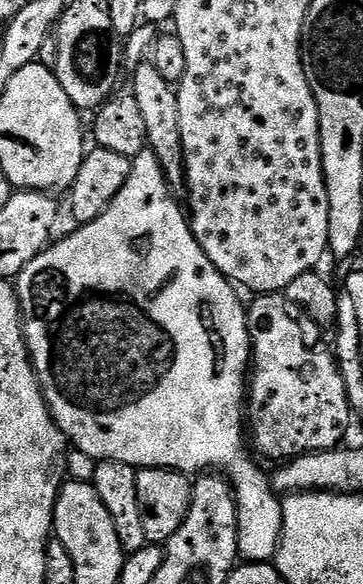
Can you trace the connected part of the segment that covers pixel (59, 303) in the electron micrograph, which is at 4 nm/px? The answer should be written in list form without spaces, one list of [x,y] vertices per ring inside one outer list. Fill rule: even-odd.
[[[142,150],[136,158],[132,158],[129,180],[125,180],[125,188],[117,192],[108,210],[97,216],[97,220],[75,228],[79,230],[73,231],[68,238],[48,245],[19,274],[17,293],[23,340],[27,344],[31,366],[35,369],[49,412],[74,449],[85,452],[85,456],[93,456],[99,462],[124,462],[136,468],[162,466],[164,470],[178,470],[188,476],[200,472],[222,472],[230,481],[235,506],[239,510],[239,558],[244,563],[271,562],[279,551],[279,537],[283,531],[283,503],[269,474],[258,466],[260,463],[249,453],[245,441],[245,399],[249,393],[249,367],[252,363],[247,306],[239,299],[240,291],[212,264],[209,256],[205,256],[201,244],[197,244],[193,236],[188,215],[179,211],[170,193],[172,191],[167,185],[167,178],[152,150]]]

